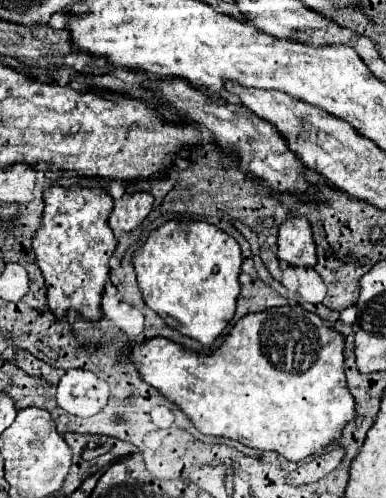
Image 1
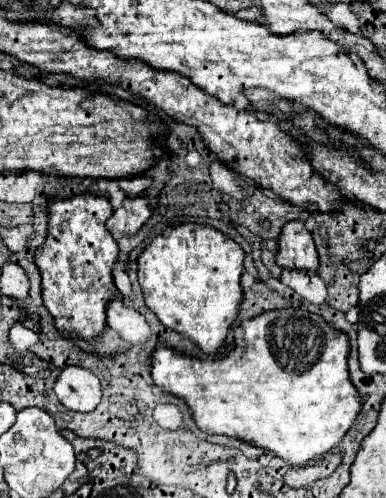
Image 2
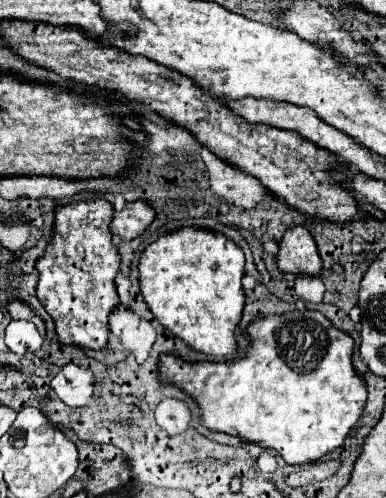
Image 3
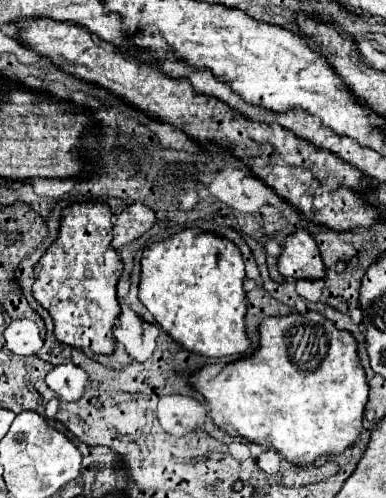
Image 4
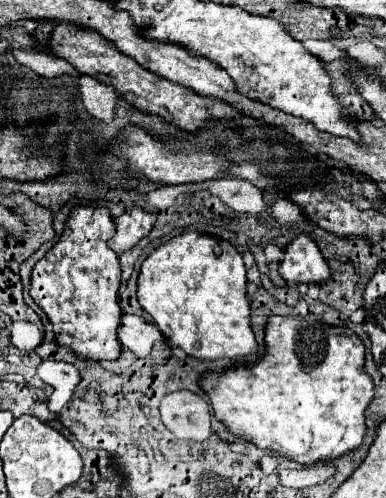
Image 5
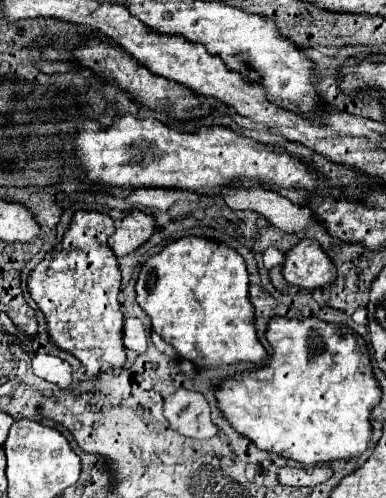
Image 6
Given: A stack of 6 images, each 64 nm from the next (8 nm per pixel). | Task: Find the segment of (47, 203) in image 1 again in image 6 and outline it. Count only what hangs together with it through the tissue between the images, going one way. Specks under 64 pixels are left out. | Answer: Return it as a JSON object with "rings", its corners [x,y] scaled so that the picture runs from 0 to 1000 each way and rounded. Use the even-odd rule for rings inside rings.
{"rings":[[[249,422],[197,426],[161,486],[114,514],[73,562],[78,594],[119,635],[130,683],[192,711],[218,731],[223,755],[254,755],[259,743],[326,727],[326,699],[311,683],[321,647],[306,606],[311,542],[295,506],[275,490],[290,466],[295,442],[280,430]]]}

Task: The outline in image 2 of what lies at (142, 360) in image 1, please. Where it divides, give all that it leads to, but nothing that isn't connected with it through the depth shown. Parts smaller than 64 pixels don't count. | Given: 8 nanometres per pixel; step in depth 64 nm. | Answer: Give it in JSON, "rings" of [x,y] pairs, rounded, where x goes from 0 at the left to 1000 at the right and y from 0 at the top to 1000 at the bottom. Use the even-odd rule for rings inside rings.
{"rings":[[[699,622],[699,627],[684,627],[663,639],[648,639],[648,643],[632,643],[611,655],[606,663],[606,699],[596,707],[585,707],[580,715],[560,719],[560,723],[513,723],[513,719],[492,719],[482,711],[466,711],[461,703],[430,695],[425,687],[409,687],[404,691],[404,703],[394,707],[389,715],[389,751],[394,751],[394,763],[404,775],[415,775],[425,787],[456,795],[456,799],[472,799],[482,807],[482,815],[492,819],[497,827],[497,839],[508,847],[508,855],[534,867],[534,871],[580,871],[580,876],[596,876],[596,880],[617,880],[627,888],[642,888],[642,892],[658,892],[668,900],[684,900],[694,908],[710,908],[715,916],[725,916],[731,924],[741,924],[746,932],[788,932],[798,924],[813,924],[813,920],[829,920],[834,912],[845,912],[855,900],[865,900],[886,876],[902,867],[902,859],[917,851],[927,827],[933,827],[933,795],[917,779],[917,771],[902,763],[902,699],[907,699],[907,687],[902,687],[902,675],[870,659],[860,659],[834,635],[824,631],[808,631],[798,622]]]}

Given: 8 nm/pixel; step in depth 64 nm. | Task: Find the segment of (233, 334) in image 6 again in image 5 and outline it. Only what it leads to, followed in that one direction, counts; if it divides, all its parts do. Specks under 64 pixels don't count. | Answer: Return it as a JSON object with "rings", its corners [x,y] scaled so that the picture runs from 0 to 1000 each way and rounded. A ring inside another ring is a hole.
{"rings":[[[477,466],[415,490],[368,526],[358,606],[399,639],[425,679],[466,695],[487,715],[560,723],[668,707],[648,659],[632,522],[585,482],[518,466]]]}

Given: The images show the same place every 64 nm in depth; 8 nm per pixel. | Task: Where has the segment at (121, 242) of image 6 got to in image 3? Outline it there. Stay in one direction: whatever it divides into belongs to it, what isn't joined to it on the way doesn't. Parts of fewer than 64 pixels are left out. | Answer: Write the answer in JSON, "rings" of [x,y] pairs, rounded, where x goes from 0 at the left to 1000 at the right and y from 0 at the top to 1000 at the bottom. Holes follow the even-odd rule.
{"rings":[[[326,406],[316,426],[301,426],[285,446],[285,466],[295,474],[295,486],[311,490],[321,482],[342,482],[363,474],[399,442],[399,422],[373,406]]]}

